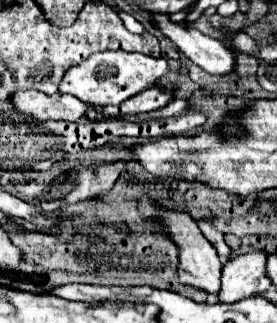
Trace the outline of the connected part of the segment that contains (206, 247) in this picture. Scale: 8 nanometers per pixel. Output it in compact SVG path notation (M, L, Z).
M161 213L163 221L165 221L165 229L167 233L177 241L181 253L179 253L179 267L177 267L177 279L183 285L191 285L197 289L203 289L209 295L219 295L221 289L221 261L217 257L217 251L213 249L213 245L205 239L205 235L201 233L199 225L195 223L195 219L187 213Z

